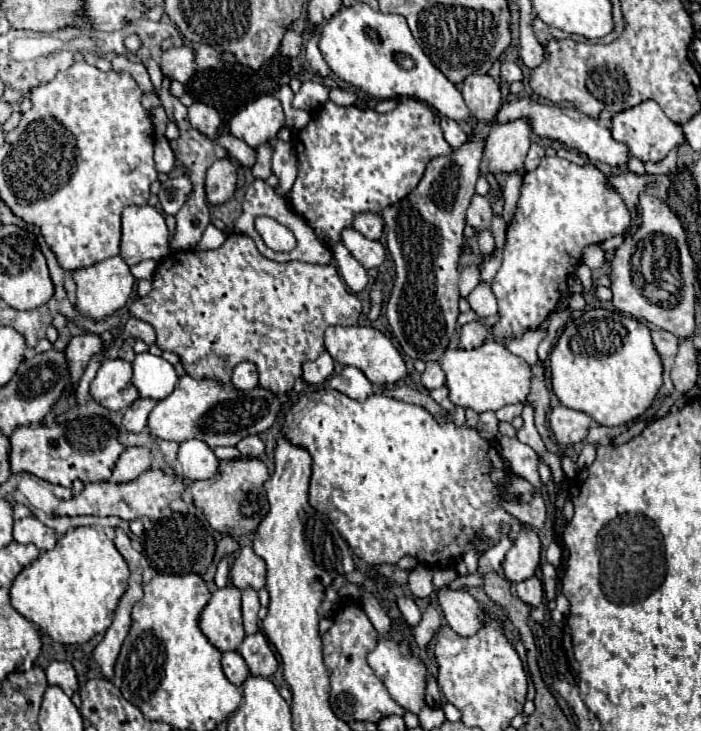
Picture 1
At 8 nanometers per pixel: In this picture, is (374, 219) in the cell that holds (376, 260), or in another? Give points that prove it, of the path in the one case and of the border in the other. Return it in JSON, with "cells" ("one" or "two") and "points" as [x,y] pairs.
{"cells":"two","points":[[353,227],[358,232],[360,232],[362,236],[368,238],[368,240],[379,241]]}

